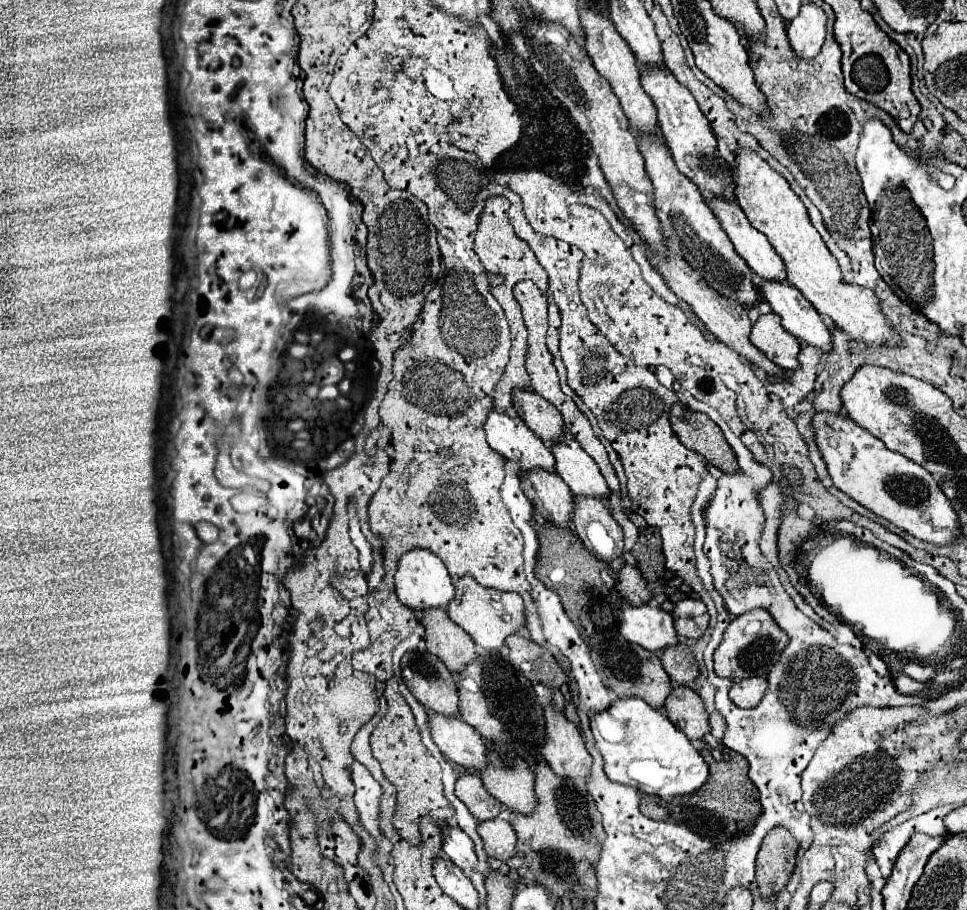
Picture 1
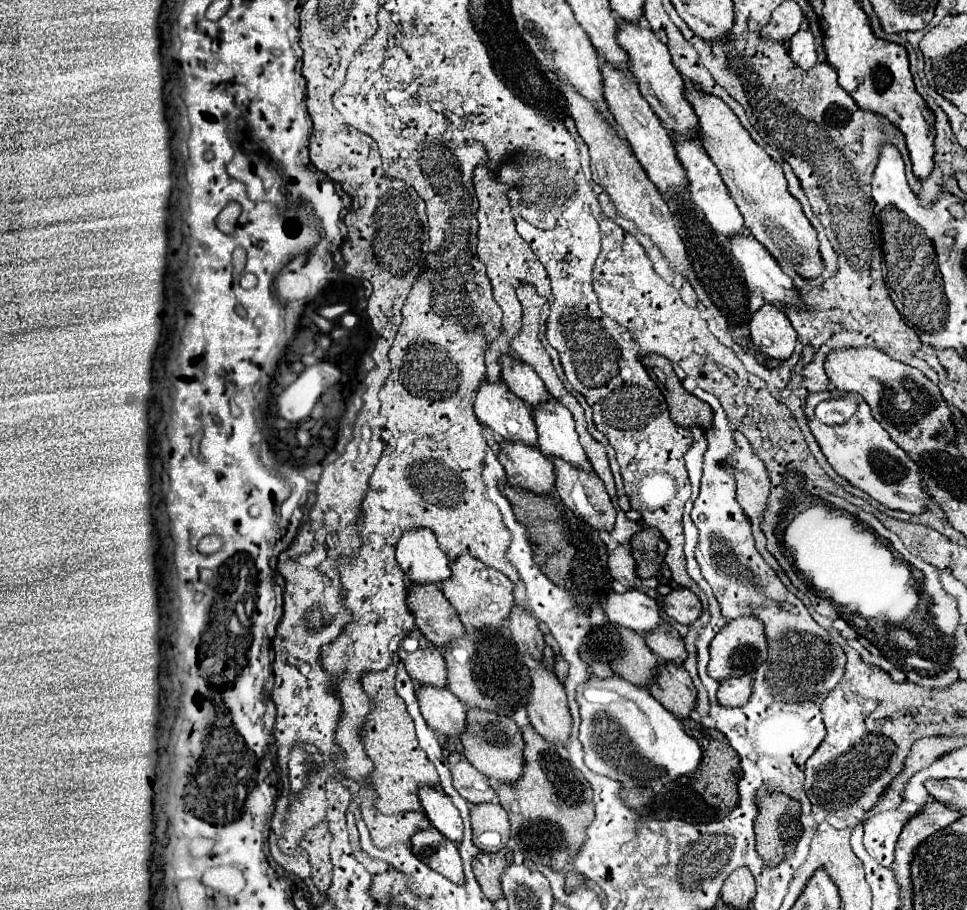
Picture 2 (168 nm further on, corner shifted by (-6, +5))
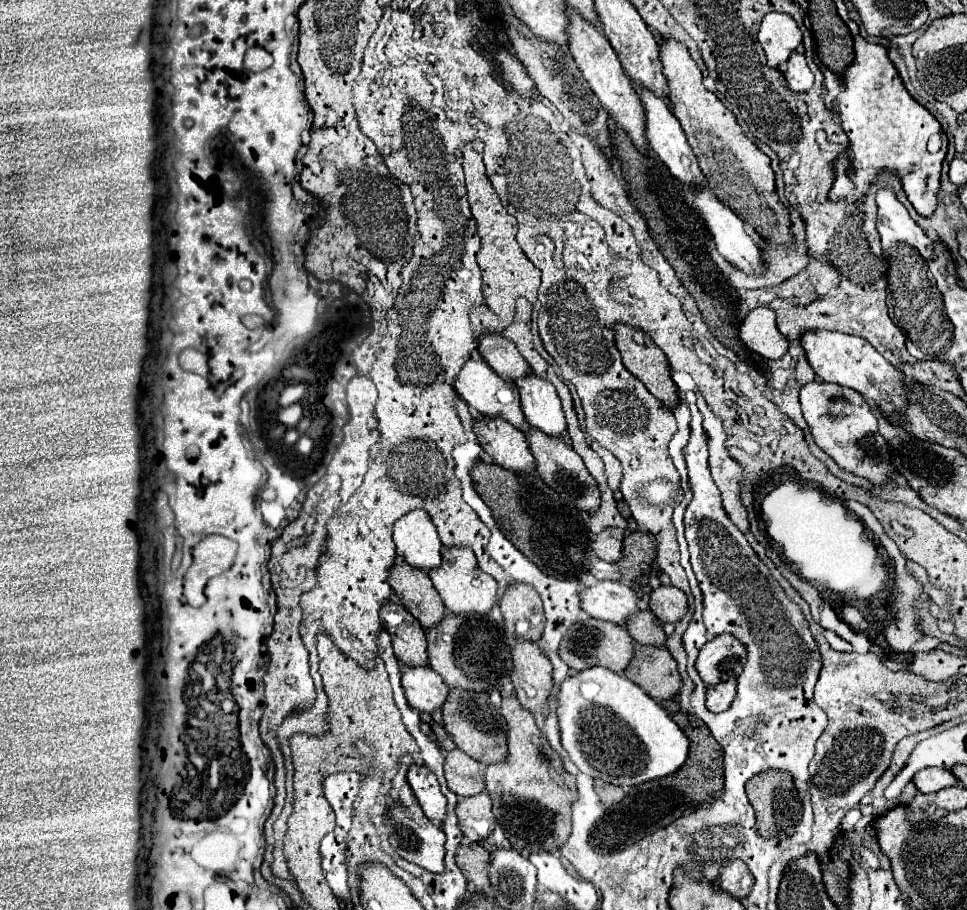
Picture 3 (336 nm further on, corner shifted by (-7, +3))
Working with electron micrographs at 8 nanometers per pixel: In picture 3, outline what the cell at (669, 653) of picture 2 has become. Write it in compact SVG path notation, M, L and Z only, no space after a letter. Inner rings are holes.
M640 611L628 619L628 633L640 645L664 645L666 633L652 611Z

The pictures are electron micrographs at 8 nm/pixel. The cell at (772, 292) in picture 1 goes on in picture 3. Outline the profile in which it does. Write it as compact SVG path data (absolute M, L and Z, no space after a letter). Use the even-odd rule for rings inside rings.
M706 185L700 189L700 193L694 195L692 203L700 209L700 215L704 217L704 221L706 221L706 225L708 225L708 231L710 231L714 243L716 243L716 249L718 249L718 253L720 253L726 261L730 261L734 267L738 267L738 269L744 271L744 273L750 273L750 275L766 275L766 261L762 259L762 251L760 251L760 247L752 241L752 237L746 233L744 221L742 221L736 213L732 213L728 207L724 207L724 205L710 193L710 189L708 189Z

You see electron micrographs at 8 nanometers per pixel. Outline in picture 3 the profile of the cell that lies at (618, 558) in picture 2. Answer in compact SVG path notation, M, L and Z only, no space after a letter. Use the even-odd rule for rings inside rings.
M606 529L592 541L592 549L596 551L598 559L608 563L618 563L622 553L622 541L624 541L622 529Z

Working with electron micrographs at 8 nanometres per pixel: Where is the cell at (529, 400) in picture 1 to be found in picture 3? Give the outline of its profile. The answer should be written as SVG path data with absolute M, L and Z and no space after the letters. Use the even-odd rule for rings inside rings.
M494 333L482 335L478 351L484 357L484 361L510 383L514 383L516 379L524 379L530 373L530 365L518 353L516 345L512 345L512 341L504 339L502 335Z

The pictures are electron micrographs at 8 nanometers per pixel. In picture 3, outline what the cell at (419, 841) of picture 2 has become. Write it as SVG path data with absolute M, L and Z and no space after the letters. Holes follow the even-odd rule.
M392 805L388 811L388 823L392 825L392 835L390 835L390 843L394 847L394 851L410 861L410 863L416 863L420 865L422 869L430 871L430 873L444 873L444 841L446 841L446 835L440 827L436 827L430 819L426 819L426 815L422 813L420 805L412 805L412 807L402 807L402 805Z

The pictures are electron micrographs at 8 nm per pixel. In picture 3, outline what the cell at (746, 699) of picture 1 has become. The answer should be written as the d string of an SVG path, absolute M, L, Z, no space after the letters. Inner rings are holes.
M734 679L712 685L712 687L708 687L708 693L706 693L706 707L714 713L722 713L732 705L734 697L736 697L736 681Z

